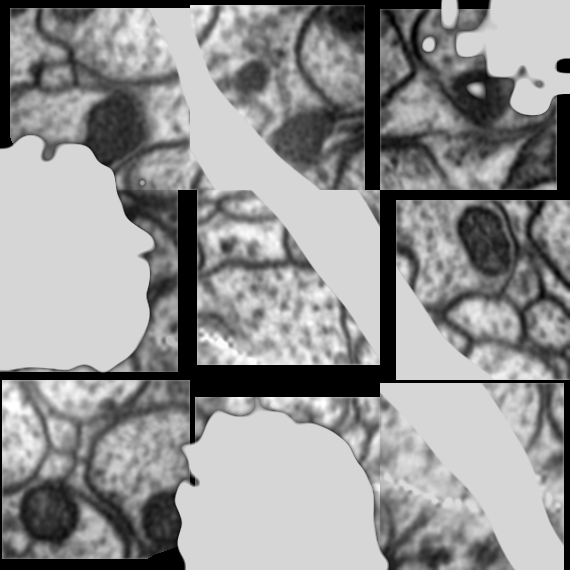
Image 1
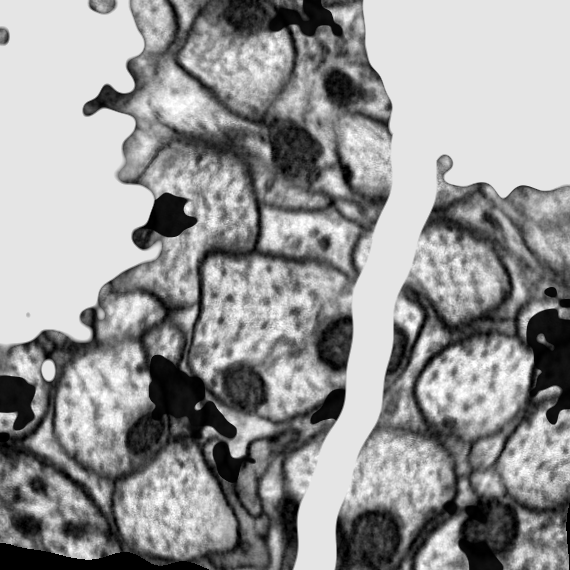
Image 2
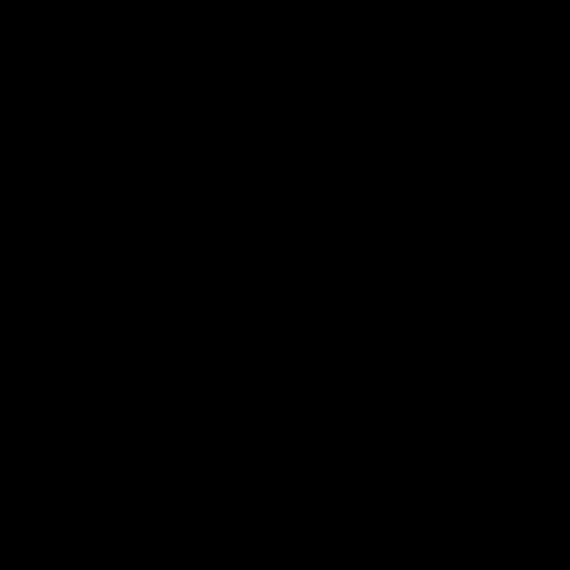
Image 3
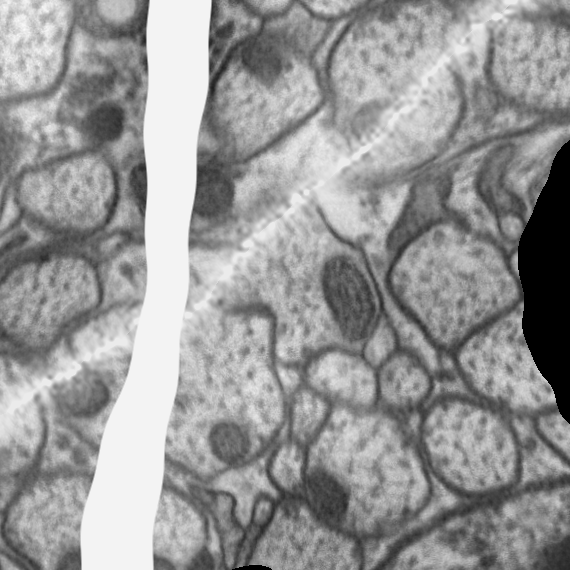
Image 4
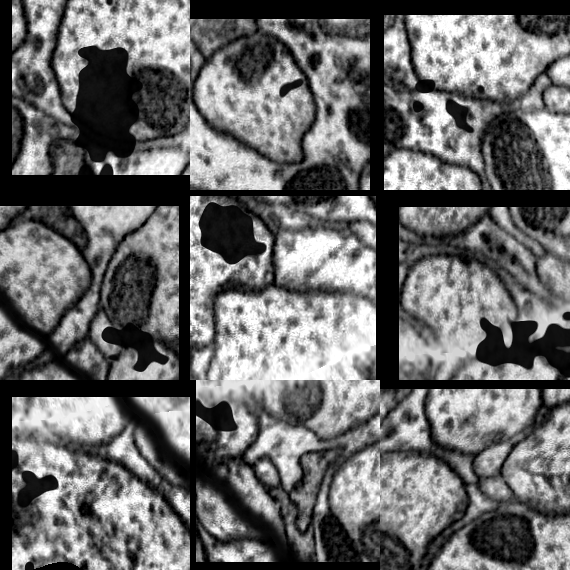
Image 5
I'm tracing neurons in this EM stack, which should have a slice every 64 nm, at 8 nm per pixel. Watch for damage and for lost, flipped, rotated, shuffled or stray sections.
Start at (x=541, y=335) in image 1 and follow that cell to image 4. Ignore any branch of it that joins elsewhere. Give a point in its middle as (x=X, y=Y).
(x=403, y=384)

